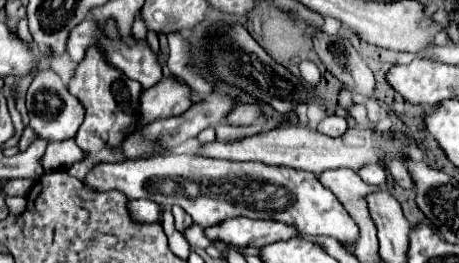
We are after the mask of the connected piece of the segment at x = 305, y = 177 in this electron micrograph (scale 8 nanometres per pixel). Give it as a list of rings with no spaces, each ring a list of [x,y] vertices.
[[[158,155],[138,161],[98,163],[84,181],[98,191],[120,189],[130,199],[144,197],[162,203],[164,207],[180,205],[200,227],[210,227],[224,219],[244,215],[252,219],[294,223],[300,233],[330,235],[340,243],[358,241],[358,225],[334,193],[326,189],[314,173],[290,167],[206,159],[202,155]]]

